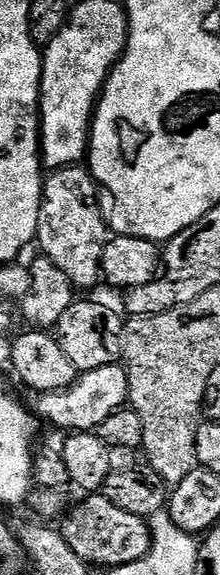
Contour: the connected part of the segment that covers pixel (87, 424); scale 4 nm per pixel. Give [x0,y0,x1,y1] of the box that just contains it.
[35,363,130,432]

